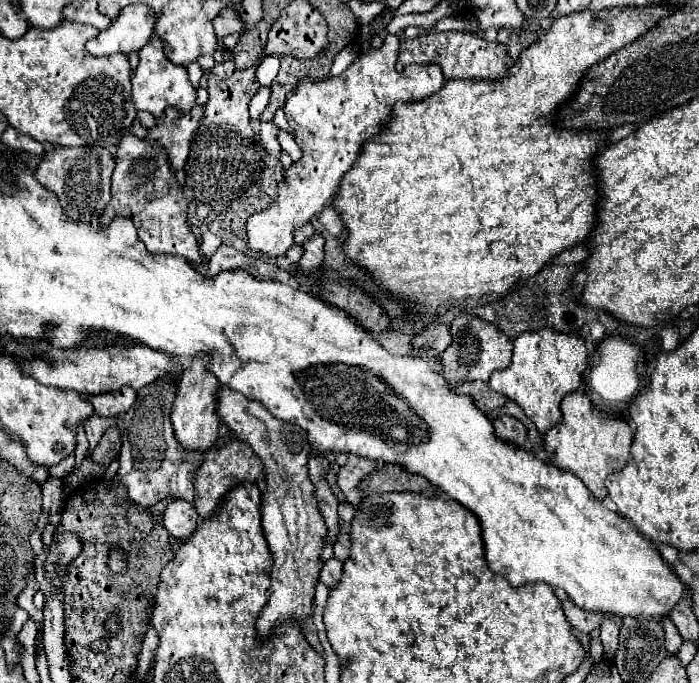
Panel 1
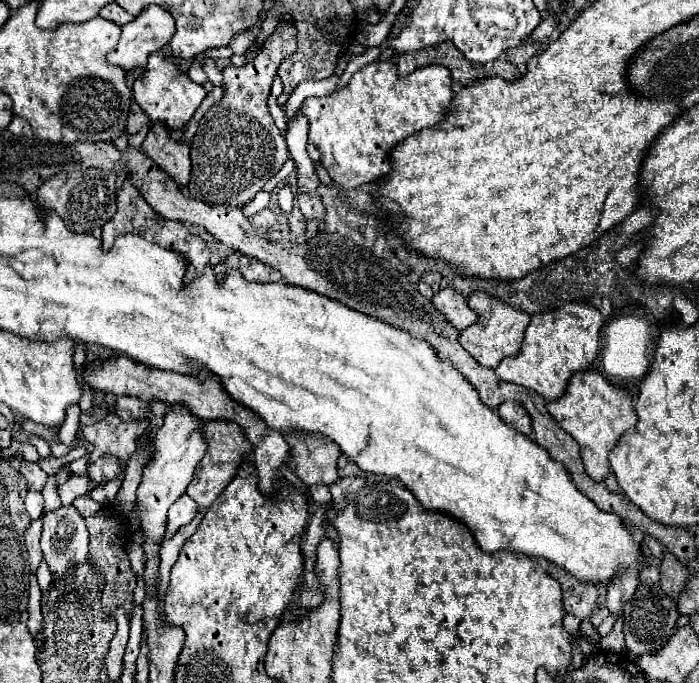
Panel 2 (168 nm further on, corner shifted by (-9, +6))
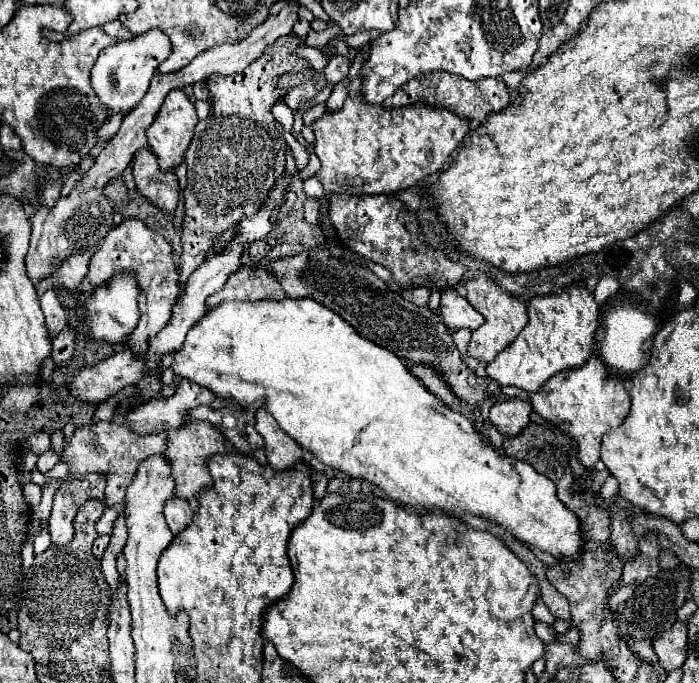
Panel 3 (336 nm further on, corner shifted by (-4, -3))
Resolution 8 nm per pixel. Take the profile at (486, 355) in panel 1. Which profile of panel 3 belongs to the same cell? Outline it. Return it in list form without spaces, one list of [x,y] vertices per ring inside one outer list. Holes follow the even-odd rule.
[[[485,276],[469,280],[465,284],[465,288],[467,288],[467,300],[477,308],[477,312],[481,312],[485,316],[485,324],[481,324],[477,330],[473,330],[469,346],[467,346],[467,352],[469,352],[471,358],[489,364],[525,328],[525,324],[527,324],[527,310],[525,310],[525,304],[521,300],[515,300],[509,292],[505,292],[499,286],[495,286]]]

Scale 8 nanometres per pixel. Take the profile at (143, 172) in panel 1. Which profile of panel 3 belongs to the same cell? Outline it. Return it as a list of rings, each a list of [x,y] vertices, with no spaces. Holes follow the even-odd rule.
[[[129,218],[123,220],[119,226],[111,228],[105,236],[103,244],[97,246],[95,254],[89,262],[89,272],[81,280],[81,292],[87,296],[95,286],[105,284],[115,272],[135,272],[139,286],[143,288],[139,296],[139,310],[141,318],[133,334],[127,338],[133,352],[145,352],[147,350],[147,336],[155,336],[161,328],[167,326],[171,320],[171,308],[179,298],[179,270],[175,264],[175,254],[171,244],[155,230],[147,228],[143,220]]]

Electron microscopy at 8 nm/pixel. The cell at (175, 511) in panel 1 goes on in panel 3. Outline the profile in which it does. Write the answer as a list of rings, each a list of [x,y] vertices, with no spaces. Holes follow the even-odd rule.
[[[175,496],[175,498],[171,498],[171,500],[165,504],[165,520],[167,520],[167,524],[169,524],[169,530],[171,530],[173,534],[179,534],[179,532],[183,532],[183,530],[191,524],[191,520],[193,520],[193,510],[189,508],[187,500]]]

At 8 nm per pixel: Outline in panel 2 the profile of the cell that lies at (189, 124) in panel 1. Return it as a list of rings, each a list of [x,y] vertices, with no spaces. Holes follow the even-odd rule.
[[[154,123],[142,143],[142,151],[166,171],[180,187],[190,179],[190,147],[168,139],[168,129],[162,123]]]

